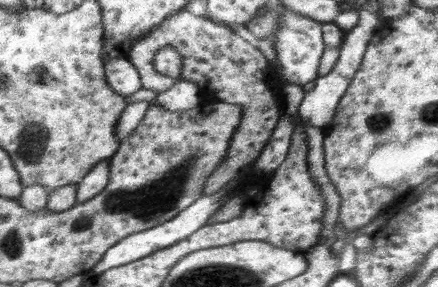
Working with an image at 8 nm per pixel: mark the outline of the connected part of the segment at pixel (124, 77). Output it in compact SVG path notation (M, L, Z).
M116 57L104 63L105 79L113 91L121 95L132 95L141 89L137 68L125 57Z

